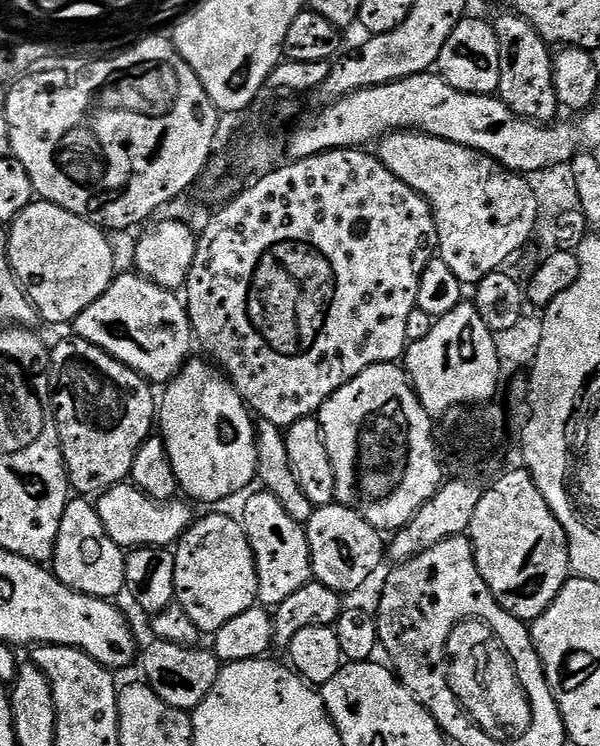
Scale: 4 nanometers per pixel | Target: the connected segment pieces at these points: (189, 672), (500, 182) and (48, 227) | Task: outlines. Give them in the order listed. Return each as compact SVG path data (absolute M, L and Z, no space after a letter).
M153 639L148 649L143 649L144 676L143 679L166 702L175 708L194 710L210 694L214 682L218 678L222 667L221 661L216 659L215 651L204 649L204 646L187 648L178 646L174 642Z
M397 130L380 137L378 147L380 147L378 158L384 163L385 173L387 173L389 177L406 182L406 186L410 186L410 190L414 190L422 198L426 198L426 202L432 208L434 222L436 223L436 248L438 249L438 258L442 262L446 262L446 266L450 266L450 270L454 270L454 275L460 279L461 284L474 286L482 278L486 278L486 274L503 269L505 267L504 263L506 263L527 240L531 241L533 239L536 231L536 219L538 218L538 201L535 197L533 185L529 183L529 181L524 181L527 179L525 179L521 173L511 172L509 168L503 168L493 156L487 156L473 148L458 146L454 142L446 142L442 138L425 136L423 132L409 132L407 130Z
M34 202L7 229L8 261L24 295L41 321L71 325L106 290L117 275L116 256L105 229L78 218L57 204Z

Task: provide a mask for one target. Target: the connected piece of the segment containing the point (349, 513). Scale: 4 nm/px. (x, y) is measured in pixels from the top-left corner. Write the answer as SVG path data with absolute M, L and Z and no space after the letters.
M335 502L316 508L306 526L315 583L347 594L356 592L386 560L386 540L381 529L370 526L362 514Z

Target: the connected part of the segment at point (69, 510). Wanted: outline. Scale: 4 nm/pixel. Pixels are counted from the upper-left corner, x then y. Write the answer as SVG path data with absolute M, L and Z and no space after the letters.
M88 498L69 499L58 526L56 552L50 561L51 571L55 572L56 577L84 596L116 598L112 596L125 591L125 555L125 549L115 544L110 534L106 534L106 526L102 526L102 518L98 518L95 503Z

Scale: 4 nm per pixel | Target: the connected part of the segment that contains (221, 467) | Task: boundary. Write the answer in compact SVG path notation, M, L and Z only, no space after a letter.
M189 359L179 374L168 381L163 389L164 400L162 396L158 404L158 432L163 436L164 445L170 454L174 474L180 483L180 492L189 501L201 500L204 504L216 504L219 500L230 499L251 480L257 479L256 424L253 413L246 407L232 381L219 367L213 366L207 359L204 360Z

